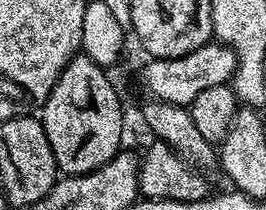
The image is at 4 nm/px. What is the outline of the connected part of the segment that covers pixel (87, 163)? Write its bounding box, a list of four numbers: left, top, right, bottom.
[39,54,122,175]

